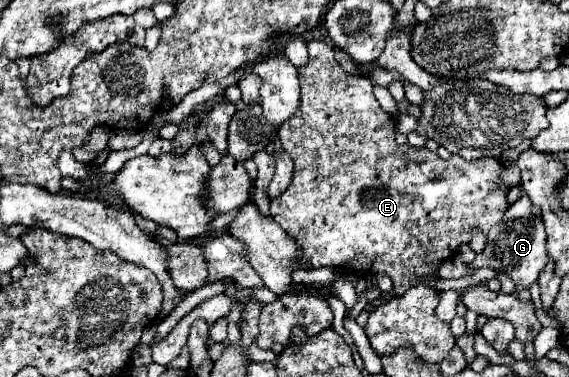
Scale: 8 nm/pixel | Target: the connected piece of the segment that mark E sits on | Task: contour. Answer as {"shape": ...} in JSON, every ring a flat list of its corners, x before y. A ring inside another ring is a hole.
{"shape":[[308,42,308,64,298,68,298,78,302,108,296,118,278,128,282,148,294,163,292,184,270,204,271,217,300,248,294,268,334,266,360,274,384,272,392,278,396,296,400,296,410,286,420,284,424,276,436,276,440,262,454,256,460,244,470,242,472,228,478,226,488,234,500,222,508,204,506,192,496,184,502,168,496,158,468,162,460,154,452,154,444,160,428,148,398,146,394,140,396,124,376,102,372,82,366,76,344,72,334,56,334,48,326,42],[378,160,382,160,382,178,378,174]]}

